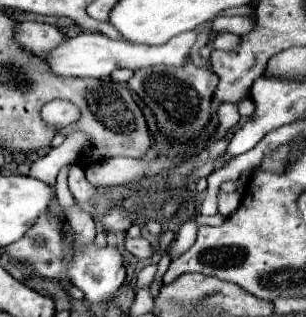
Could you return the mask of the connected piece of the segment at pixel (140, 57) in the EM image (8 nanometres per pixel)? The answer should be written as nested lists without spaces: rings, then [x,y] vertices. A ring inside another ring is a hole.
[[[79,33],[79,35],[71,37],[69,41],[65,41],[63,45],[59,45],[45,61],[55,75],[107,79],[111,75],[111,71],[115,71],[119,67],[127,67],[133,71],[139,67],[151,67],[151,65],[181,67],[183,63],[187,63],[191,47],[195,45],[195,39],[197,39],[197,33],[183,33],[165,45],[151,47],[151,45],[137,45],[137,43],[131,43],[125,39],[111,39],[103,33]],[[81,73],[91,73],[91,75],[81,75]]]

